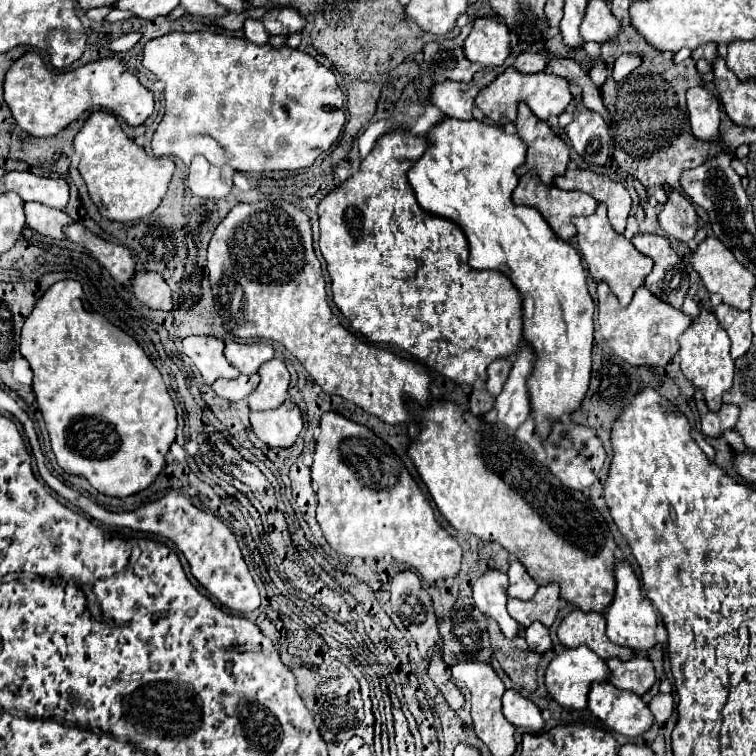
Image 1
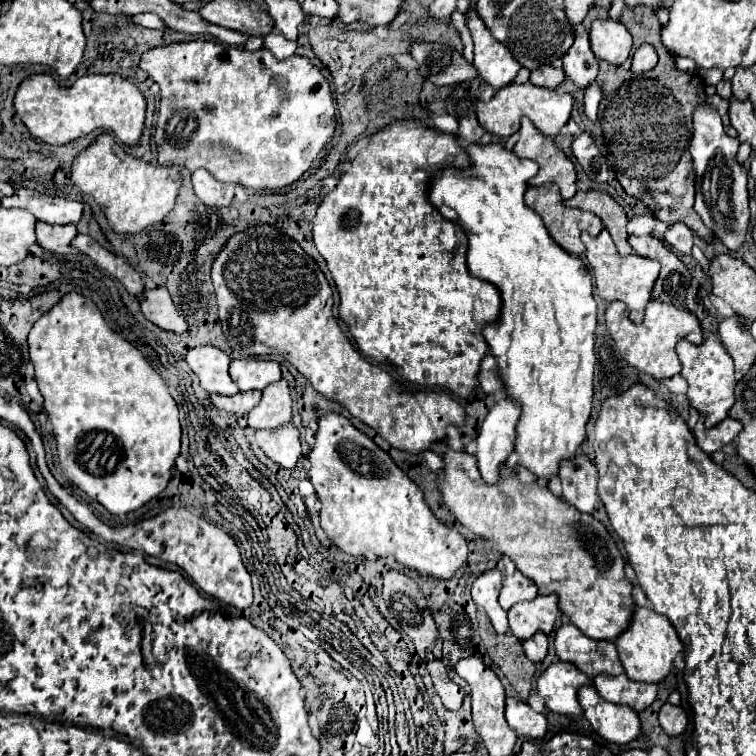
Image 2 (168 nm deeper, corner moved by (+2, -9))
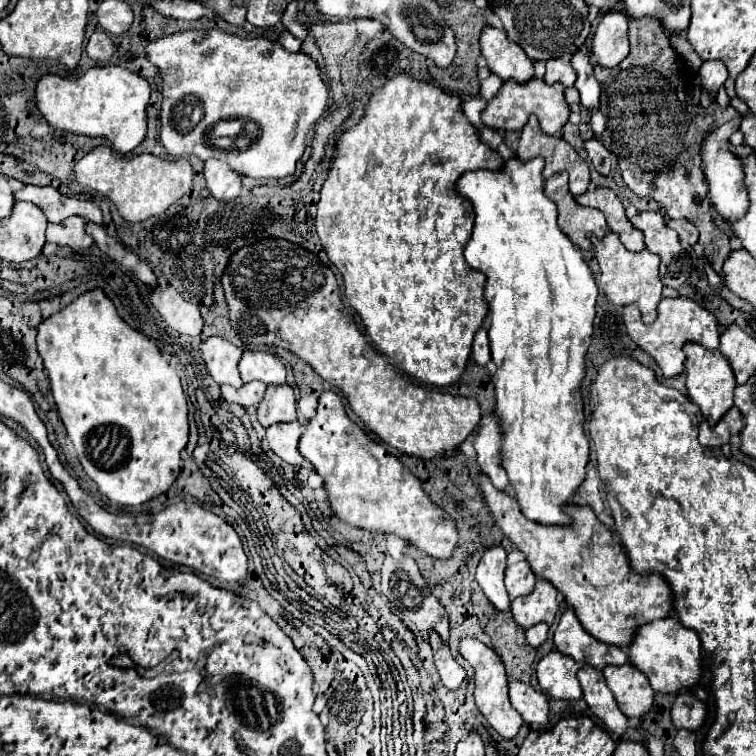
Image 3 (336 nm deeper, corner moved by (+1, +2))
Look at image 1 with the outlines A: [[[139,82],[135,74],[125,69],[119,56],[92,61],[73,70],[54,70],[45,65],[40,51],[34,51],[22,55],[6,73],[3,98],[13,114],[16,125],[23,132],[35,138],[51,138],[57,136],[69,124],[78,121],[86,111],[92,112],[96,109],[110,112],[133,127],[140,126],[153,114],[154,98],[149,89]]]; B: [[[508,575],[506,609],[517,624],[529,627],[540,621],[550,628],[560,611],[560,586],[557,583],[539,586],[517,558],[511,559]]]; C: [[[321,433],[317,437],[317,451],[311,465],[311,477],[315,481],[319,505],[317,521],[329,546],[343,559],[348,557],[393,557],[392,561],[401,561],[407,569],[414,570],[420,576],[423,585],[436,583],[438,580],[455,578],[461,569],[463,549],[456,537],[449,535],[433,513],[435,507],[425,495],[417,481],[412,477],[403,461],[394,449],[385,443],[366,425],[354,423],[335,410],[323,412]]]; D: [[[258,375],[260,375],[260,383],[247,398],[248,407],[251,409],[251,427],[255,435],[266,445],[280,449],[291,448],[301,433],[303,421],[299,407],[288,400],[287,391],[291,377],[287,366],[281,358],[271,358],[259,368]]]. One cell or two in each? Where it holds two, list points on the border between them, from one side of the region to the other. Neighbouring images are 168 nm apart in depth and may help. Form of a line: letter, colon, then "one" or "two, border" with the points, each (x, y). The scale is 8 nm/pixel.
A: one
B: two, border (540, 586), (530, 599), (508, 598)
C: one
D: two, border (287, 400), (285, 399), (274, 408), (251, 412)

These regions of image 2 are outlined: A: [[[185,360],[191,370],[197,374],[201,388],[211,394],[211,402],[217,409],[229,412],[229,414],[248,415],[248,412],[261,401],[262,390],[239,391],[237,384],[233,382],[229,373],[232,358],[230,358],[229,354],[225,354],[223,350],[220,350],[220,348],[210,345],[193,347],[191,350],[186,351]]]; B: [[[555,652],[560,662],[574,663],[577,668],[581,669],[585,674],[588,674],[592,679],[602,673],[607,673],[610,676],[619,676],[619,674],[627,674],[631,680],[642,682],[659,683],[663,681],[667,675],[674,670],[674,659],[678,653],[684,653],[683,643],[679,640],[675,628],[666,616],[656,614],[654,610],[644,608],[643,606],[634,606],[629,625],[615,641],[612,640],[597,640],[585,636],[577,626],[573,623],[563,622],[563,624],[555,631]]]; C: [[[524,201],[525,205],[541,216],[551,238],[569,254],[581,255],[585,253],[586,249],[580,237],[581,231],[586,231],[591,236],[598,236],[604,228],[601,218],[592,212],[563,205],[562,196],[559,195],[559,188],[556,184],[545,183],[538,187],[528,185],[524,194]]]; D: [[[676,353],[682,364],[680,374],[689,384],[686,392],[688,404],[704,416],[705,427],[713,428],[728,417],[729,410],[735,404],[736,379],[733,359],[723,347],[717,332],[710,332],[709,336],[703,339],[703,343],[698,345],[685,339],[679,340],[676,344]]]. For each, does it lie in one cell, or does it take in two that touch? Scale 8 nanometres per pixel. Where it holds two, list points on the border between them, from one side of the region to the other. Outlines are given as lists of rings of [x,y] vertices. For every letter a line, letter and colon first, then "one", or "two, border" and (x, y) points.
A: two, border (239, 391), (232, 395), (211, 394)
B: two, border (614, 641), (618, 660), (624, 672)
C: one
D: one

